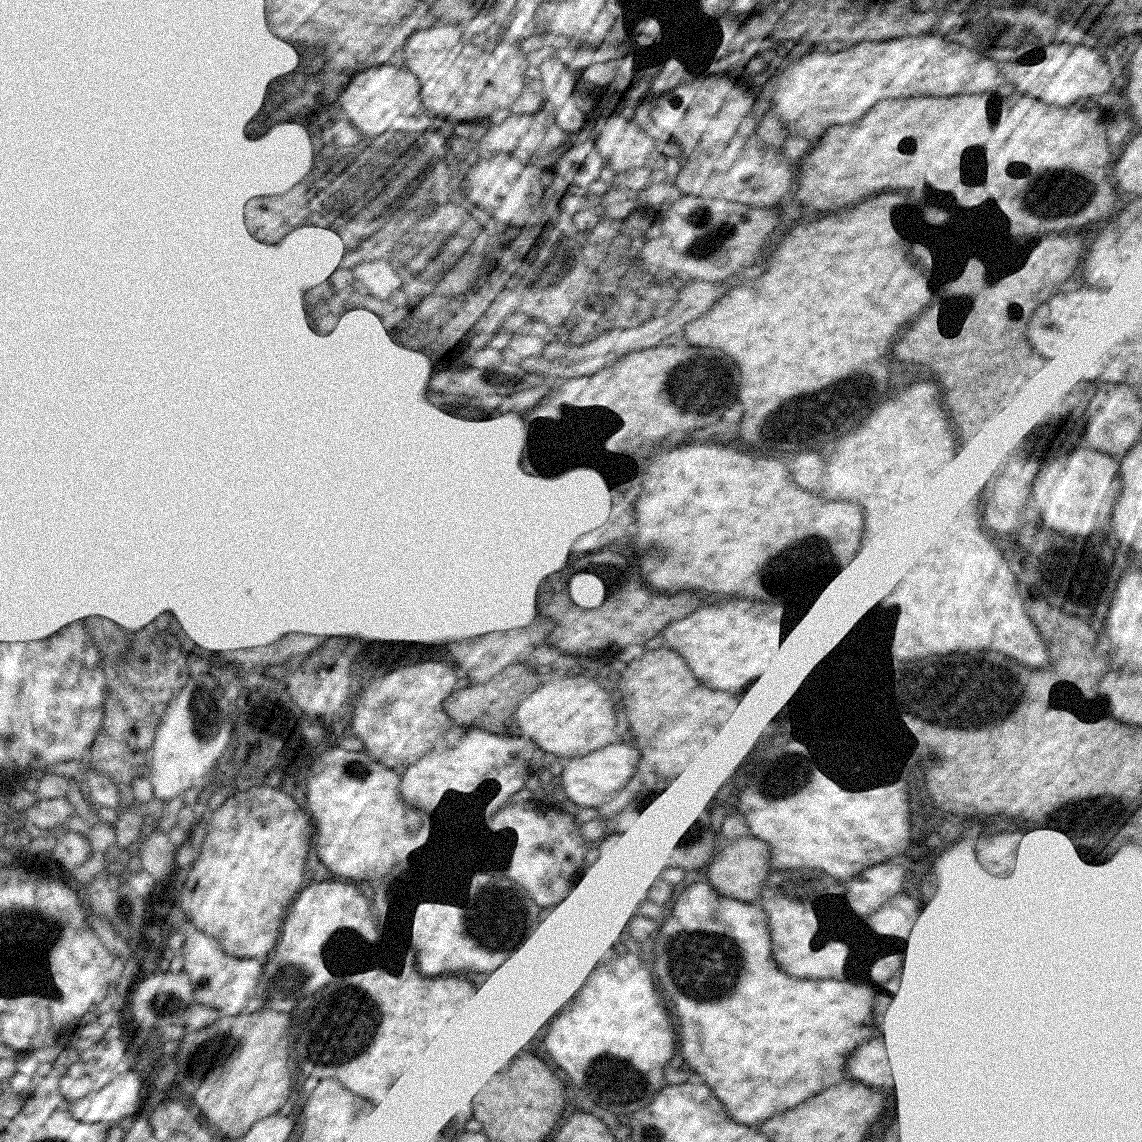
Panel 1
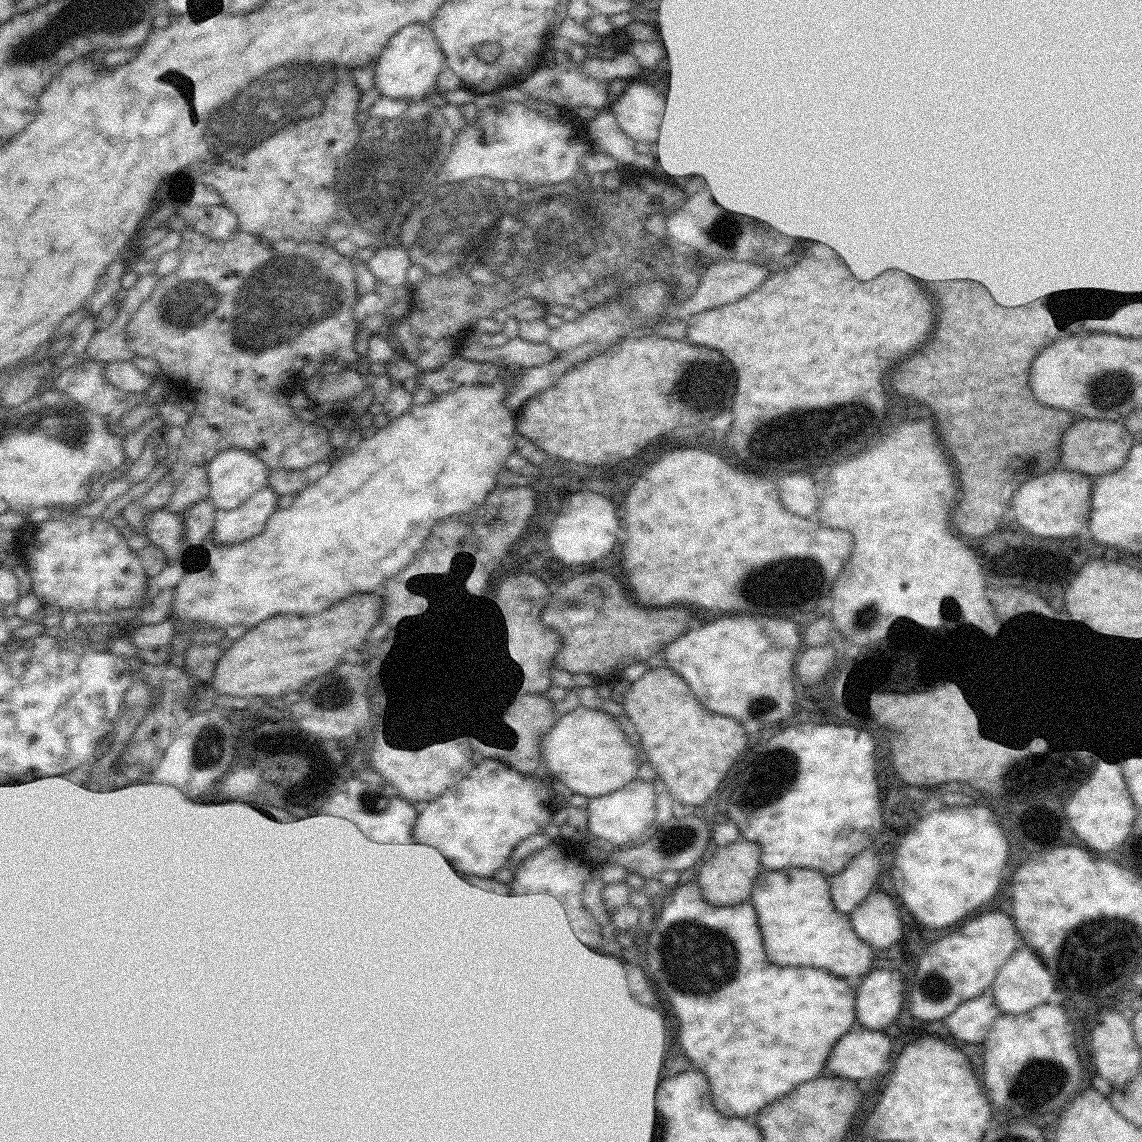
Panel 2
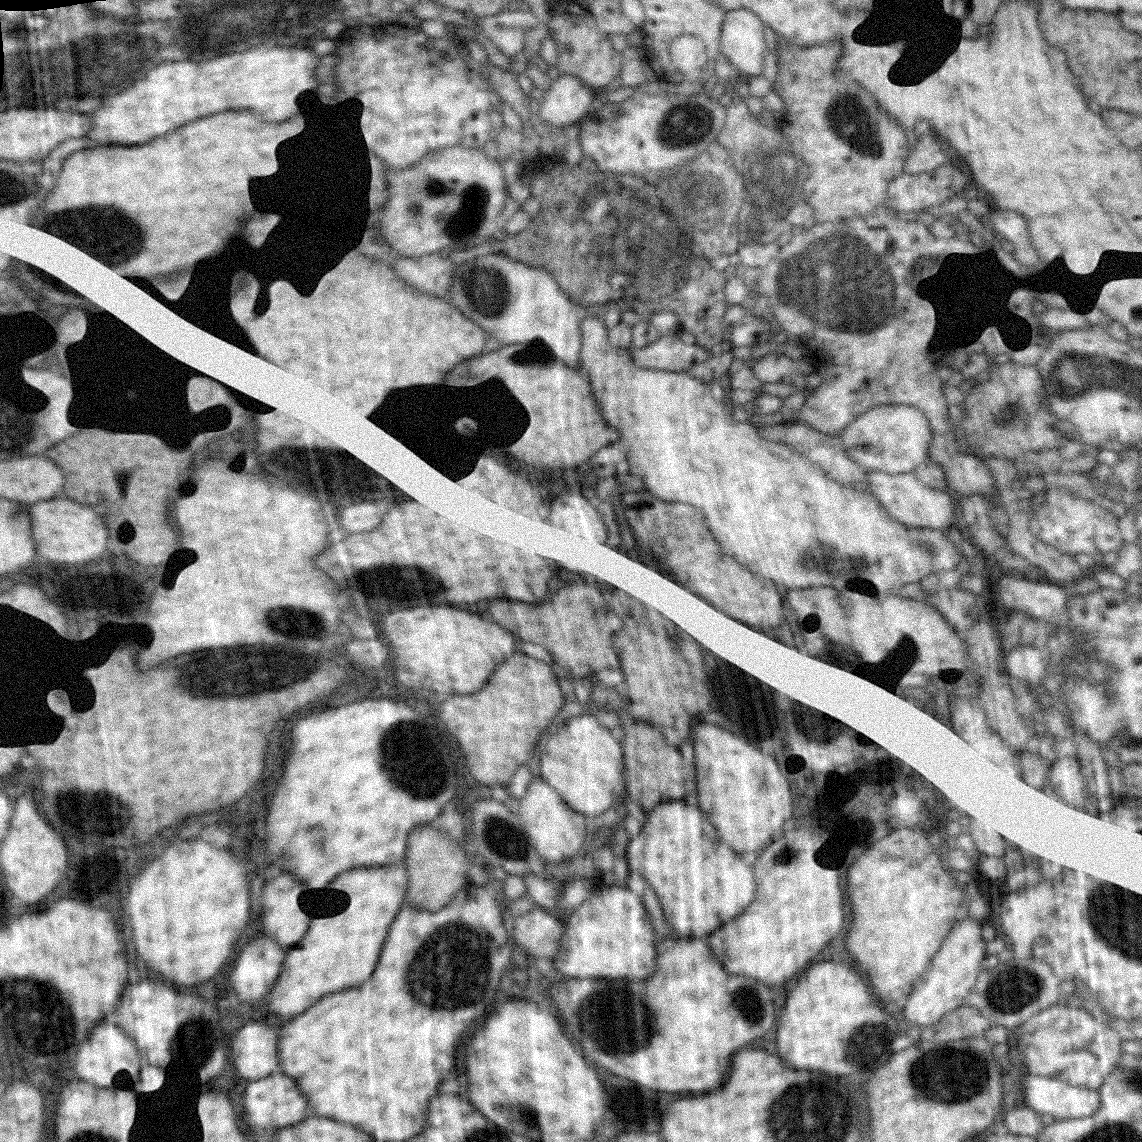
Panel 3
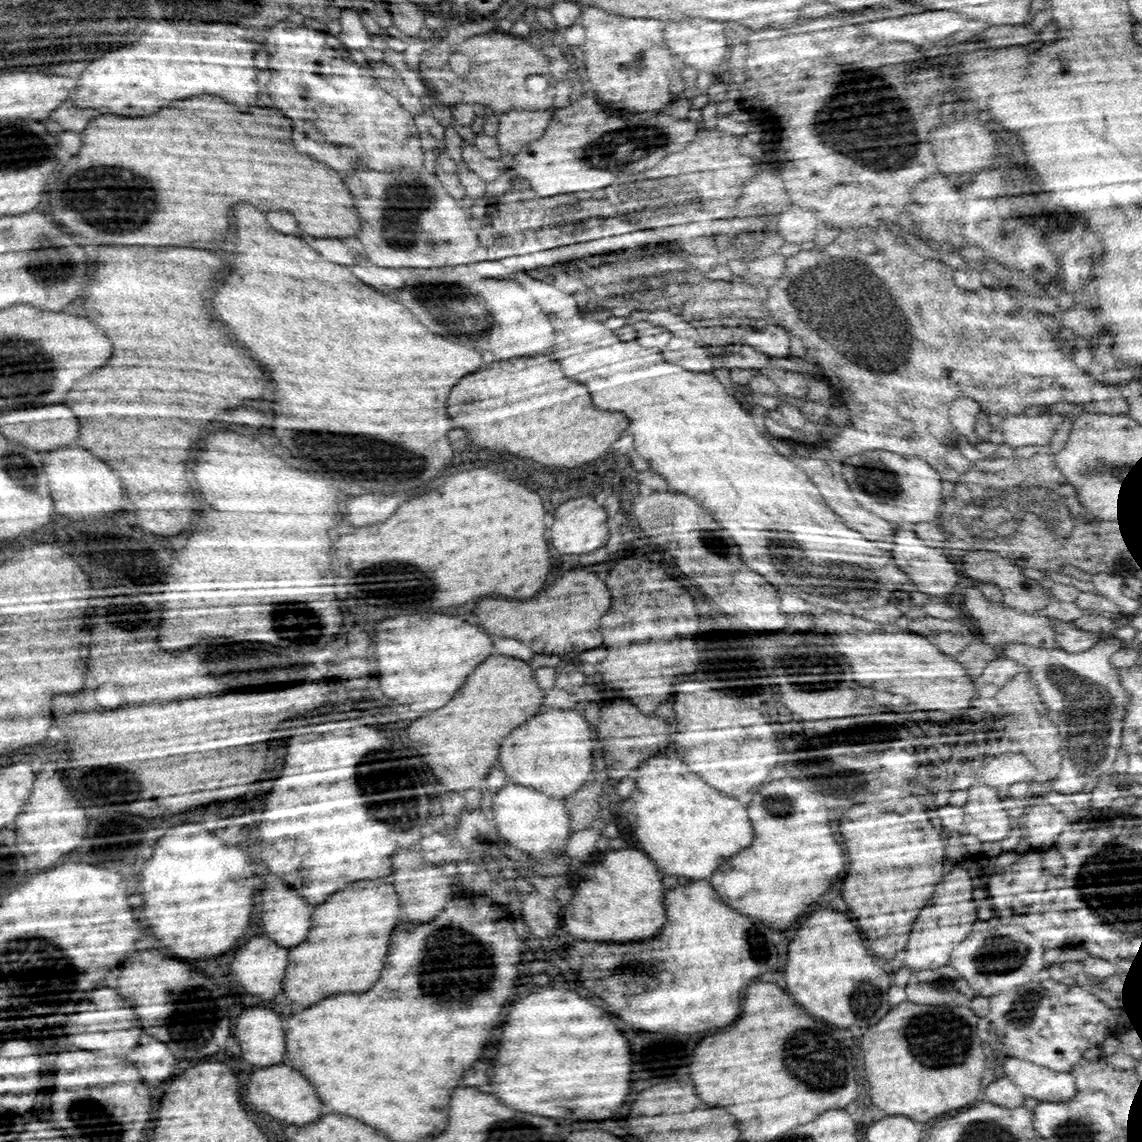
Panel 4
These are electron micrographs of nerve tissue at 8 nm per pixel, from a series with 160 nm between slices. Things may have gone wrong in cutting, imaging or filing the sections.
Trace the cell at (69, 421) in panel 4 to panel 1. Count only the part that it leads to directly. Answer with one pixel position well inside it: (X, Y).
(1115, 418)

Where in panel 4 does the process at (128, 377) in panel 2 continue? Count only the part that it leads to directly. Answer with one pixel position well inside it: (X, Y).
(1031, 429)

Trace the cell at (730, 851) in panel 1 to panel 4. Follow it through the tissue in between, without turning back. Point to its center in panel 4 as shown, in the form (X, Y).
(422, 892)

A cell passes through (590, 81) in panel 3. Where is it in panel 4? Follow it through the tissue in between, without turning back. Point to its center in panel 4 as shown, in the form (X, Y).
(500, 64)

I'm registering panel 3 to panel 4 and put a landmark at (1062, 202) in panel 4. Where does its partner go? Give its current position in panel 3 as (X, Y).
(999, 171)

